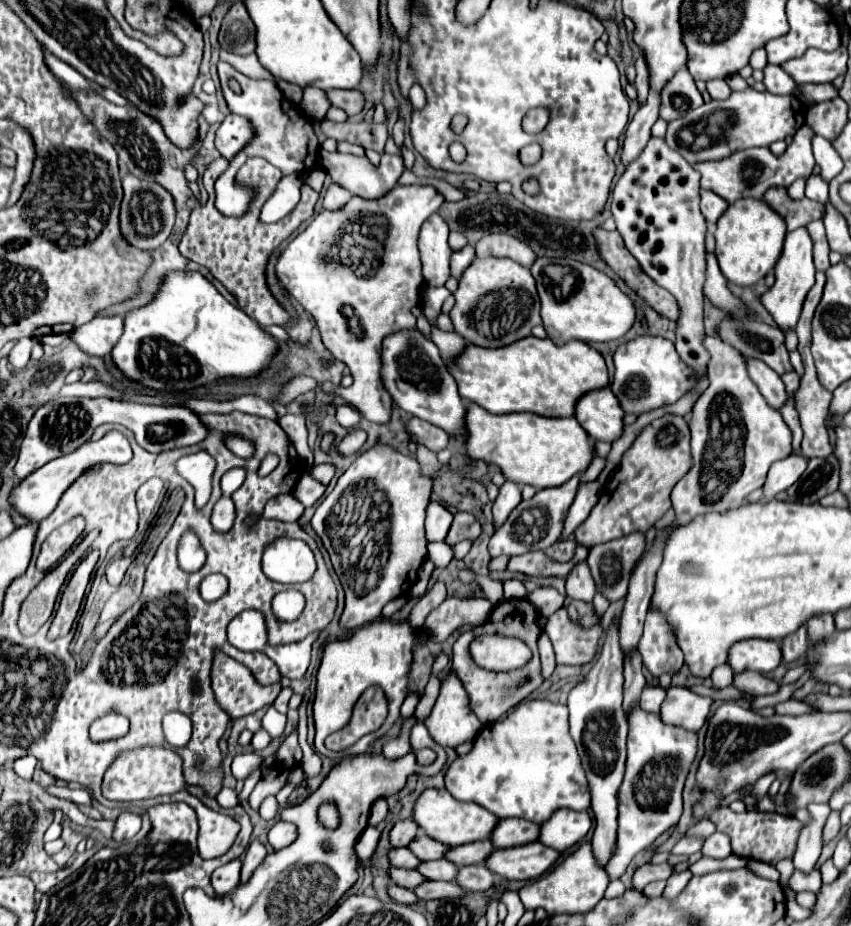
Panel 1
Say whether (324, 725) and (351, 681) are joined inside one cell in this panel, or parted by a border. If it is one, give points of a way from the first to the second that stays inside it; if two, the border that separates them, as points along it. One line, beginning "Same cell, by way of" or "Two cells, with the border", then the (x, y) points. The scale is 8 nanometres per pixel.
Same cell, by way of (332, 713)

